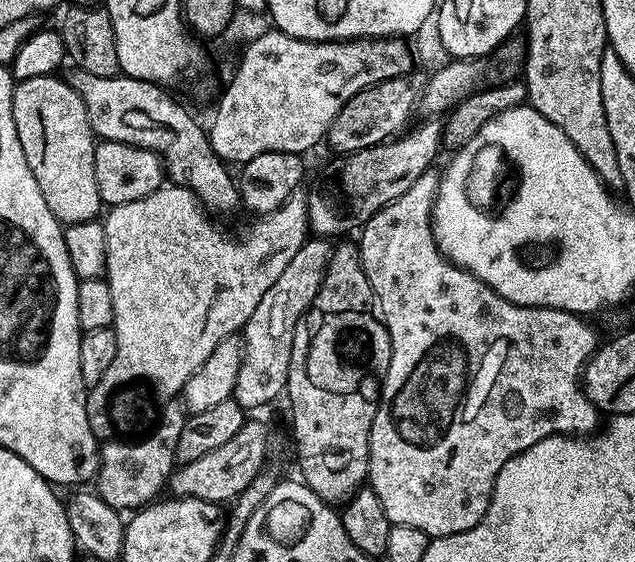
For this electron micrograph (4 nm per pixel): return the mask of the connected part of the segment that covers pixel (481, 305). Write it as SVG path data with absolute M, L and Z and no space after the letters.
M436 167L422 171L422 175L418 175L415 183L406 191L402 191L398 199L381 207L358 233L362 267L366 271L366 279L370 279L378 313L388 329L392 348L390 367L380 387L380 404L376 406L374 423L370 427L367 484L376 492L378 499L382 499L382 511L386 511L388 520L392 524L418 527L418 531L426 531L429 539L449 537L473 529L484 518L490 507L498 471L502 471L502 467L506 467L510 459L534 447L534 443L553 435L591 435L597 432L602 421L600 410L594 407L594 403L590 403L590 399L584 394L582 384L584 364L591 359L598 348L595 331L584 322L587 320L583 316L568 313L564 309L543 309L533 305L510 303L502 299L502 295L498 295L489 285L482 283L482 279L478 279L470 271L458 267L453 261L448 261L442 256L432 230L432 208L436 202L436 194L440 192L441 176L441 170Z

